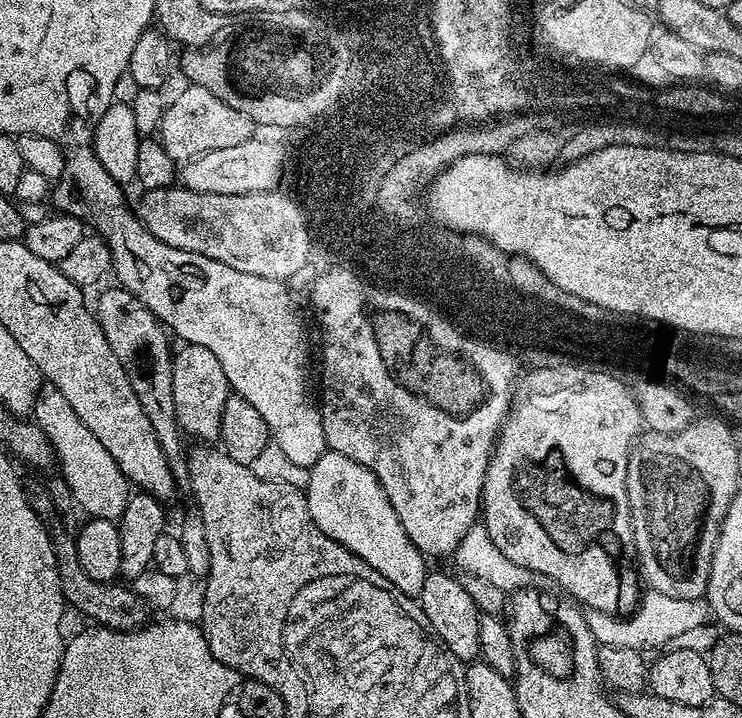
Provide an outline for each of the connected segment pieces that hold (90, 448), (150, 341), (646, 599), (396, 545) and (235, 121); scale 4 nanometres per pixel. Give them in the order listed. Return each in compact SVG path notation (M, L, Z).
M44 382L31 415L52 444L55 463L60 466L59 475L63 476L73 501L79 507L81 504L88 511L89 517L119 521L130 497L130 481L122 474L118 462L110 458L110 450L106 450L106 446L98 442L98 437L86 426L86 422L74 414L74 409L70 407L70 402L66 402L62 390Z
M119 286L106 289L97 298L96 304L94 300L94 315L102 326L102 334L106 334L106 342L110 342L110 350L118 354L118 362L122 362L126 370L130 386L134 386L134 394L138 394L138 402L142 402L142 410L146 410L146 418L150 418L150 426L154 426L154 434L158 434L158 442L166 454L168 465L172 467L172 477L177 482L187 481L186 452L180 449L182 431L174 404L174 348L168 345L169 333L146 305Z
M648 590L648 591L645 591L643 593L643 596L642 596L642 599L636 609L635 612L632 613L631 616L626 616L626 617L623 617L623 618L617 618L617 617L614 617L614 616L607 616L605 614L605 612L593 612L593 611L589 611L587 613L587 617L588 617L588 628L592 631L592 633L594 634L594 638L596 639L596 642L597 642L597 645L602 645L602 644L609 644L610 646L630 646L631 648L638 648L638 649L641 649L641 650L649 650L648 648L660 648L660 649L663 649L665 646L668 646L668 645L671 645L673 642L676 642L676 641L672 641L671 640L676 640L679 638L679 636L688 636L691 634L691 632L696 632L699 630L700 627L703 626L704 623L707 622L707 620L710 620L710 609L709 609L709 606L708 606L708 601L707 599L704 599L704 598L701 598L699 600L695 600L694 598L670 598L670 594L662 594L661 592L653 592L651 590Z
M333 451L318 458L308 472L306 499L310 518L314 518L318 530L378 570L404 596L419 597L429 565L424 565L424 553L416 549L406 530L402 530L402 522L398 522L398 514L394 514L394 506L390 506L390 498L386 498L386 490L382 490L376 475L354 462L354 458Z
M188 84L173 100L171 97L170 103L165 107L164 117L158 129L158 139L170 159L187 162L210 150L226 150L226 146L242 146L242 142L253 139L252 130L254 130L254 123L241 111L234 110L234 106L226 106L226 102L222 102L222 98L216 98L210 90L197 84Z

